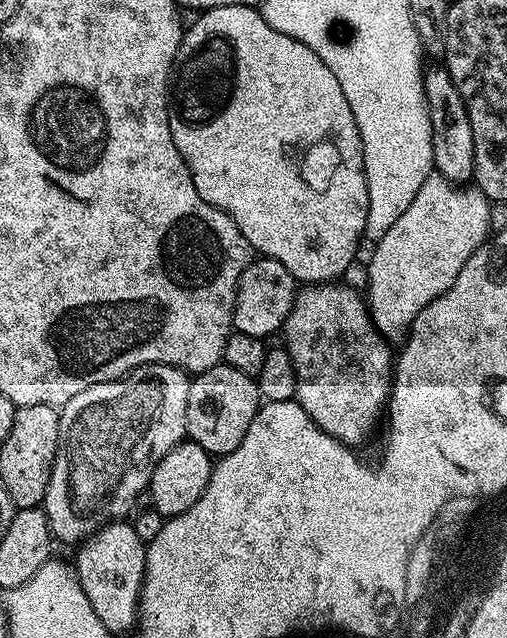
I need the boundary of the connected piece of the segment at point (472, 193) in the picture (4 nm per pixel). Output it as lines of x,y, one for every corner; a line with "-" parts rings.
433,174
418,186
418,195
410,206
402,213
402,218
382,234
380,240
375,241
372,257
368,260
368,312
372,316
374,326
389,342
403,341
408,335
414,318
434,298
444,296
450,286
454,286
454,278
458,278
462,266
466,266
468,259
482,247
489,239
490,233
490,201
480,193
475,186
461,186
451,184
445,176

